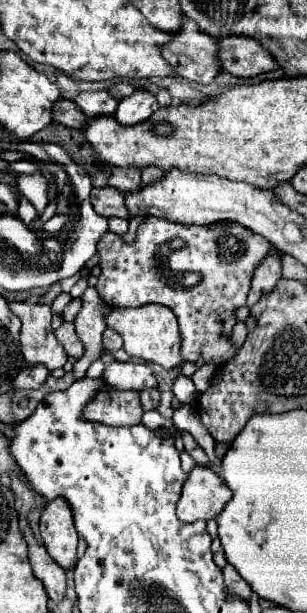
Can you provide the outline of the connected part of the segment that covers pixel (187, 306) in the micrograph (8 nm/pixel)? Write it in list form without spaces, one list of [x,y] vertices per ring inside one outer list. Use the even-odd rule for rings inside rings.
[[[143,217],[141,225],[135,231],[135,241],[125,243],[117,233],[105,233],[97,243],[99,255],[99,283],[97,291],[107,305],[119,307],[141,307],[145,303],[161,303],[169,307],[179,319],[181,331],[181,357],[185,361],[205,363],[215,361],[217,365],[225,365],[233,355],[231,329],[235,325],[235,309],[245,305],[249,283],[257,261],[261,261],[269,247],[273,247],[267,239],[257,237],[257,233],[249,233],[249,229],[241,229],[237,223],[221,221],[221,225],[177,225],[173,221],[159,221],[157,217]],[[197,273],[199,281],[195,285],[185,285],[185,277]]]

